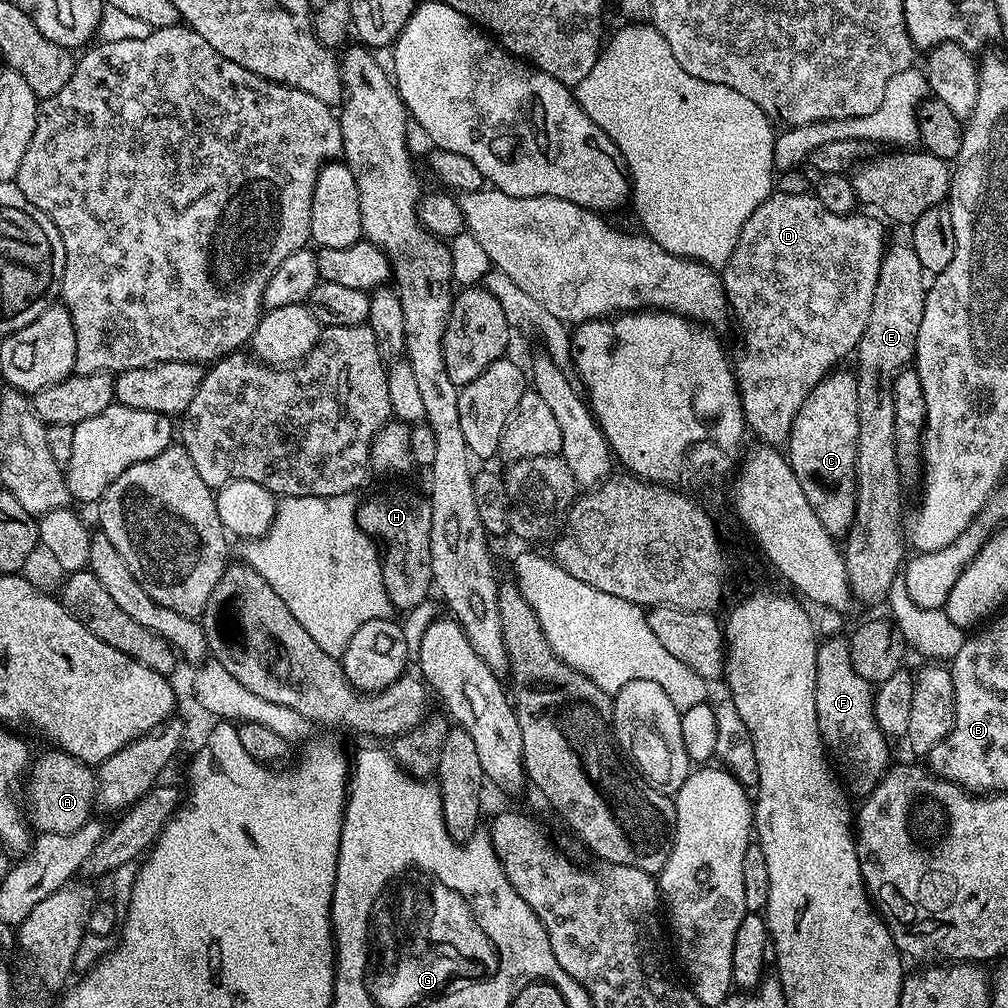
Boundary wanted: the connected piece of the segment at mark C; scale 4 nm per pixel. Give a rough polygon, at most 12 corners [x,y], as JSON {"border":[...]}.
{"border":[[858,382],[810,390],[786,445],[818,522],[844,538],[856,513]]}

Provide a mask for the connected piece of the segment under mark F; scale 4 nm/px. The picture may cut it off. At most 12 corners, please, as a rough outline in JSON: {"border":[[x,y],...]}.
{"border":[[847,639],[816,649],[818,730],[843,787],[871,794],[890,767],[873,685]]}

